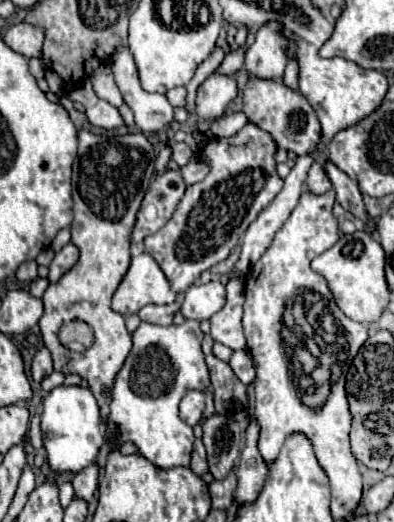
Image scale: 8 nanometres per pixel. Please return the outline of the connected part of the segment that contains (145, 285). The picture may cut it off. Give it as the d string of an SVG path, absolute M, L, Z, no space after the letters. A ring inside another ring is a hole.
M143 252L131 258L129 270L113 294L111 308L123 316L137 314L147 304L173 304L175 292L159 264Z

